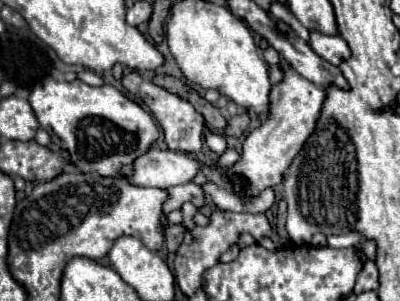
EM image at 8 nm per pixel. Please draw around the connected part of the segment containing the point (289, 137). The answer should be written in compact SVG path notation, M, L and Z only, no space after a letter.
M293 69L285 71L285 79L271 89L269 111L261 119L261 125L255 131L251 131L247 135L247 139L243 141L243 151L241 151L239 161L223 173L225 183L231 183L235 175L243 177L247 183L245 189L233 191L233 195L237 195L241 201L249 203L265 187L279 185L283 181L283 173L287 171L287 167L291 165L291 161L295 159L295 155L301 151L303 143L315 129L315 121L319 117L323 99L325 99L325 91L321 87L303 79Z

